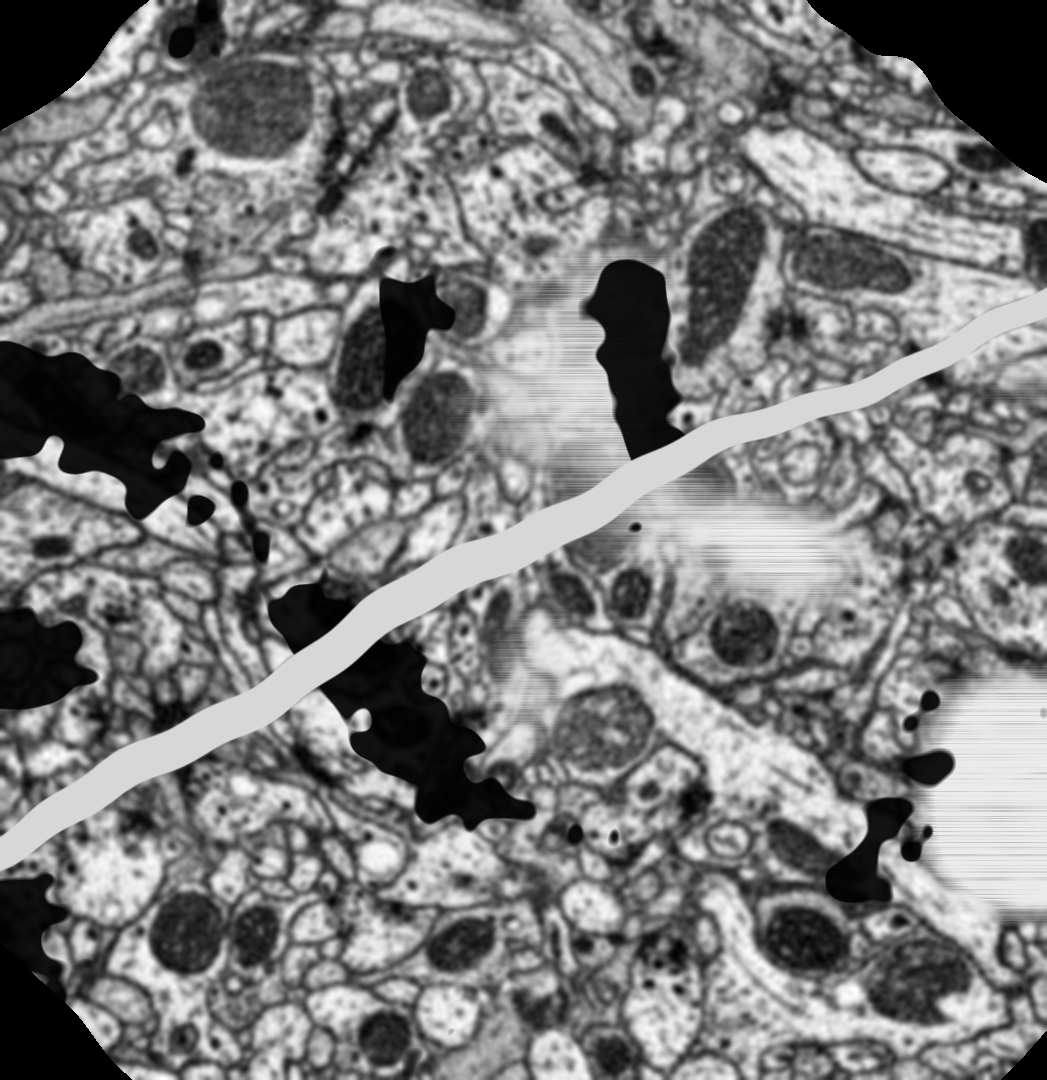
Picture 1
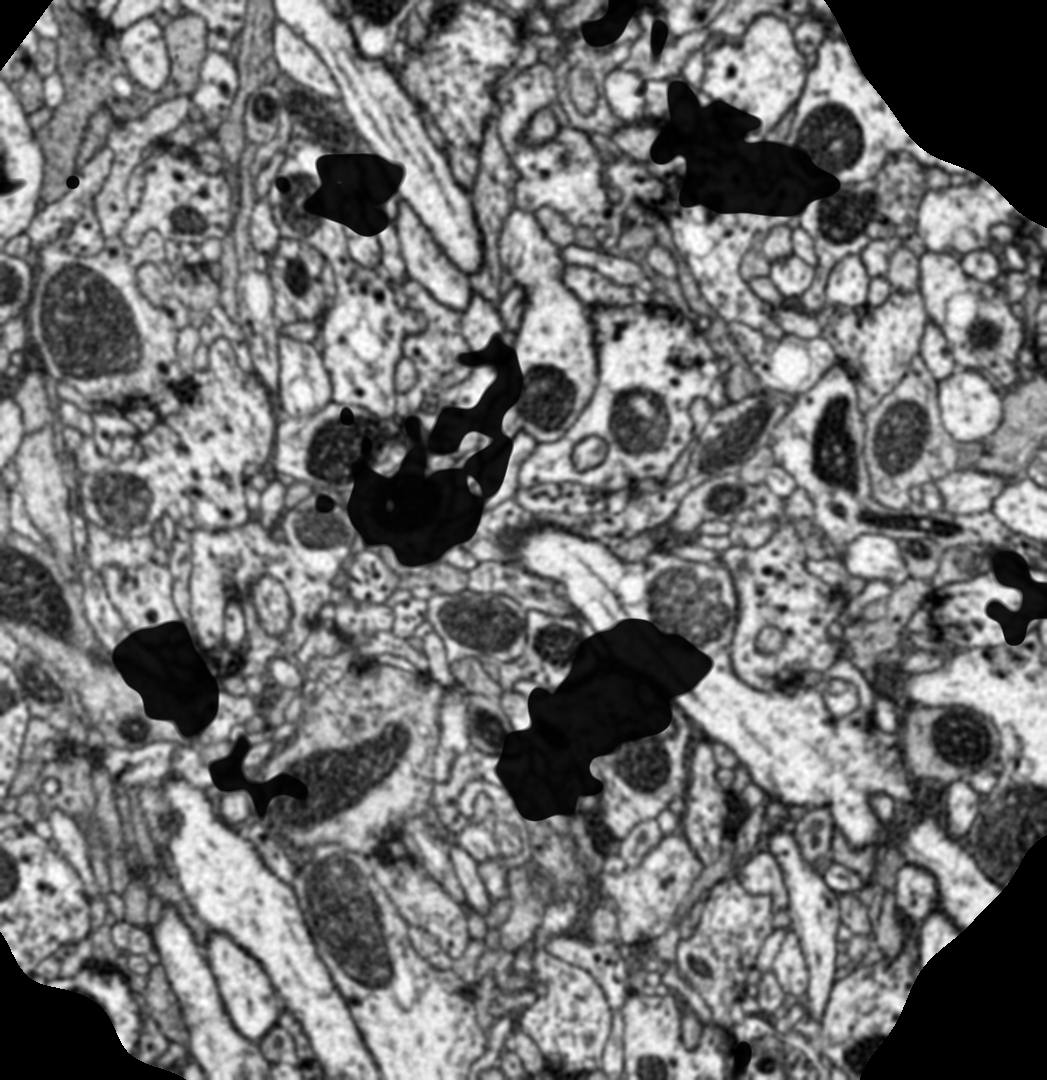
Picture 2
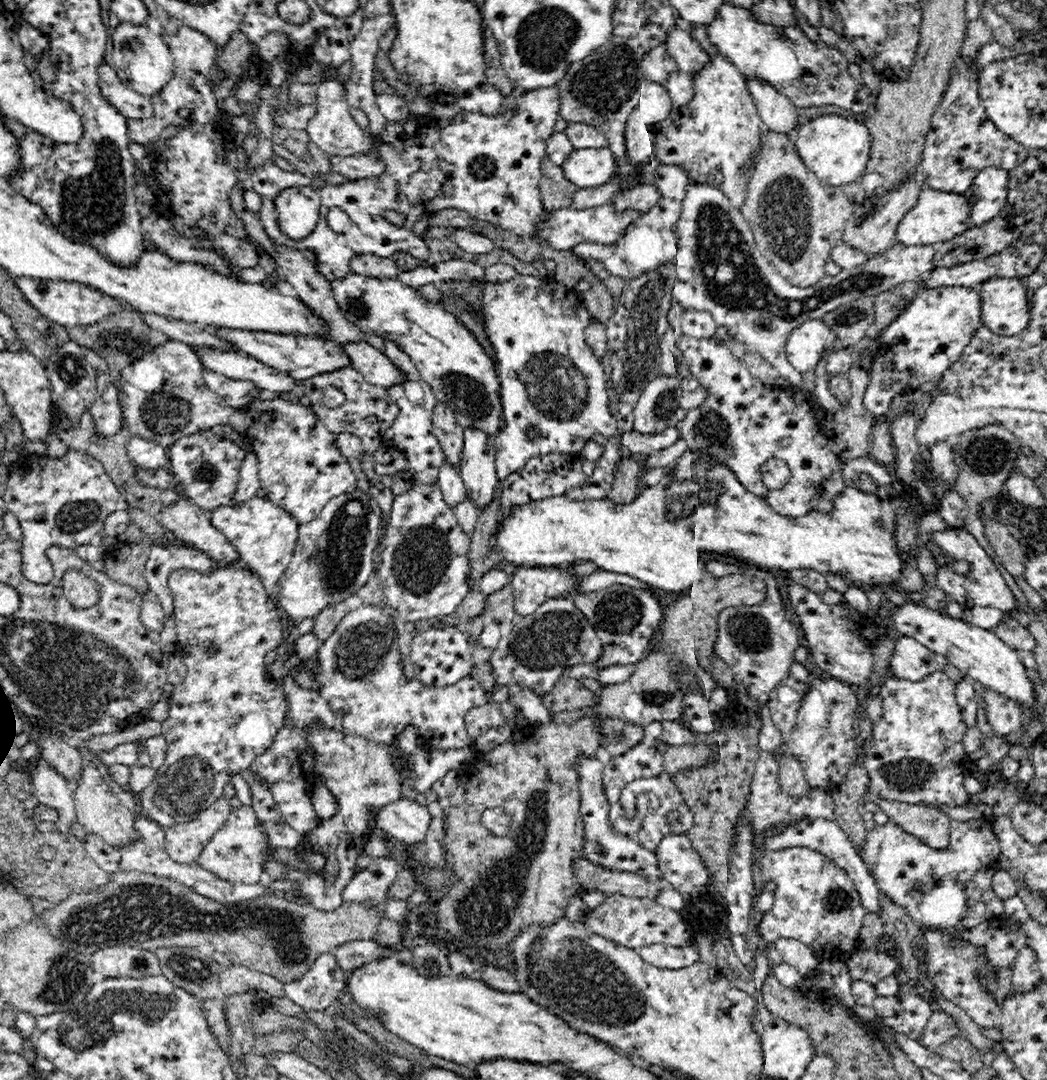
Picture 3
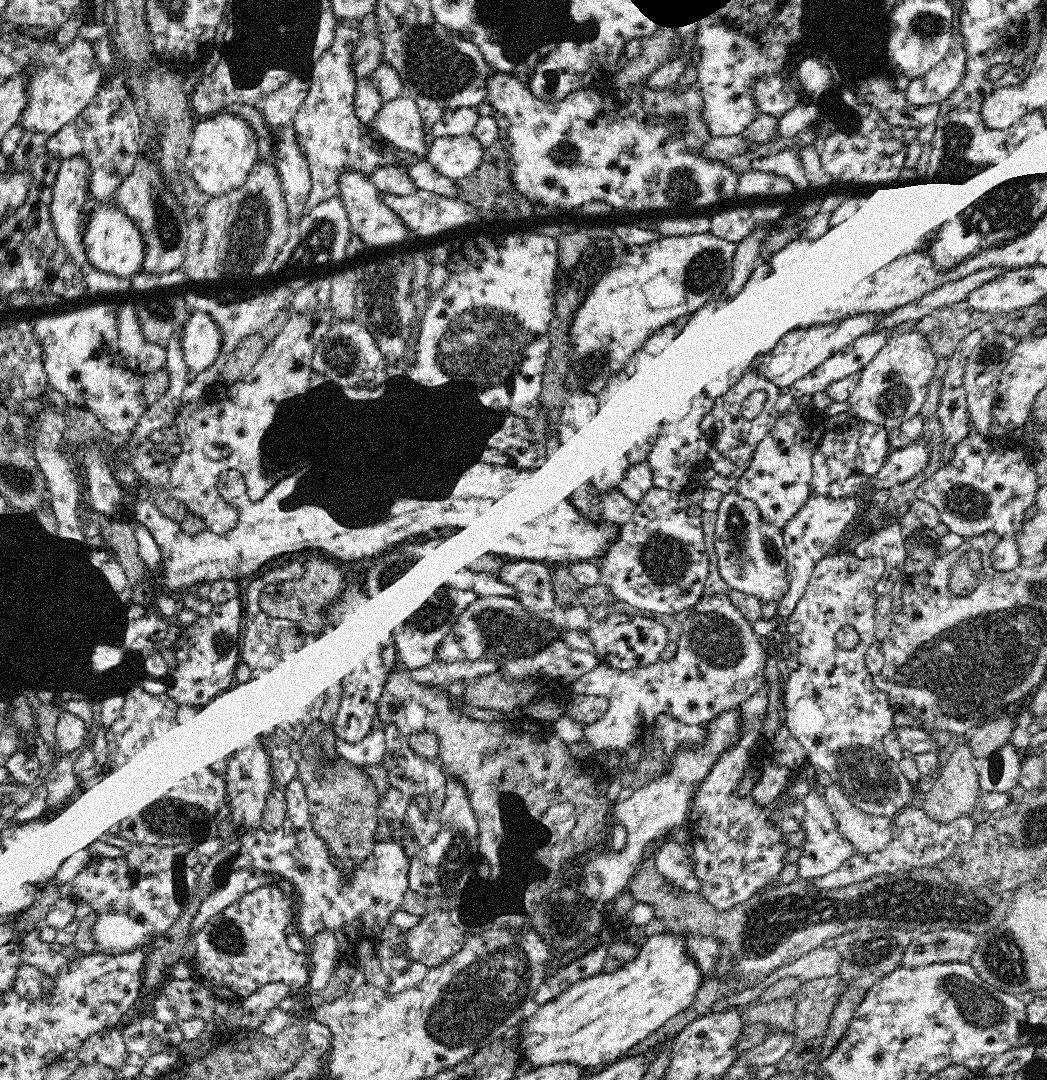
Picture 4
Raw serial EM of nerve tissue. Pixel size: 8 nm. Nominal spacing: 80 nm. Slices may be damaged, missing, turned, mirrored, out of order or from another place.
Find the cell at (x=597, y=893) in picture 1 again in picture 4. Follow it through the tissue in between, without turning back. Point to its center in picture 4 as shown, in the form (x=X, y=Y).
(x=200, y=344)

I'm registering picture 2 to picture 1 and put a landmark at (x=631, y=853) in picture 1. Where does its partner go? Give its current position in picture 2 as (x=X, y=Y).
(x=830, y=609)

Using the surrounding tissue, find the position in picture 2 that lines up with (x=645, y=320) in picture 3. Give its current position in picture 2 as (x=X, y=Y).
(x=758, y=421)

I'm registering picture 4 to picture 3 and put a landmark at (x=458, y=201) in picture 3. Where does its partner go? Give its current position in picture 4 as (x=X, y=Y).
(x=592, y=193)

